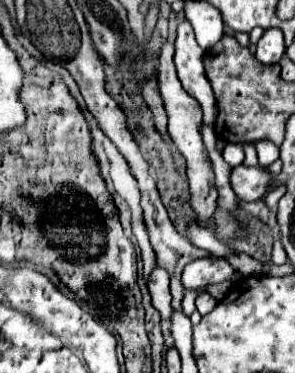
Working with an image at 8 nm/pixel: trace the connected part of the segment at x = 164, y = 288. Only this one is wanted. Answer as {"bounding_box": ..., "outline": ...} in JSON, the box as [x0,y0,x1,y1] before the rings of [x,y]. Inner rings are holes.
{"bounding_box":[148,266,174,348],"outline":[[[154,266],[150,276],[148,276],[148,290],[152,294],[152,304],[160,312],[160,326],[162,326],[162,336],[166,348],[174,348],[174,338],[170,334],[170,316],[172,316],[172,296],[170,296],[170,278],[164,268]]]}

